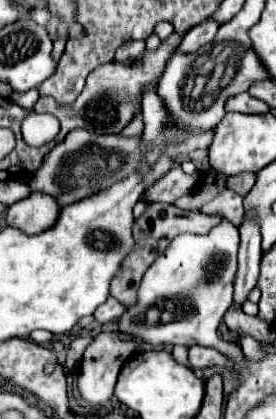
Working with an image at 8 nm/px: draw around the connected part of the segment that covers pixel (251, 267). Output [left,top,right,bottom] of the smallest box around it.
[234,216,260,306]

